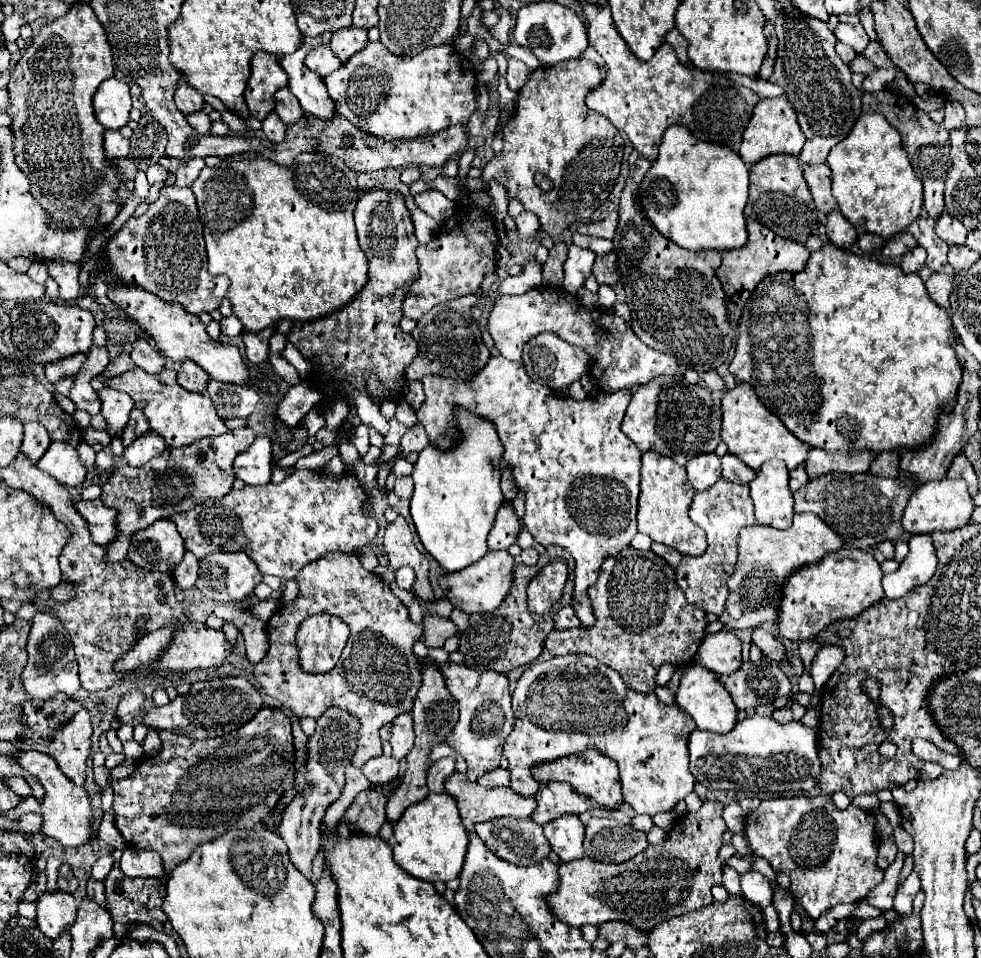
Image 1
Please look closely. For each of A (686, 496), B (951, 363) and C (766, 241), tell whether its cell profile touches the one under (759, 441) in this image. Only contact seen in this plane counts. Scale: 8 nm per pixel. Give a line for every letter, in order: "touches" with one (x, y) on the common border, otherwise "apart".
A: apart
B: touches (774, 413)
C: apart

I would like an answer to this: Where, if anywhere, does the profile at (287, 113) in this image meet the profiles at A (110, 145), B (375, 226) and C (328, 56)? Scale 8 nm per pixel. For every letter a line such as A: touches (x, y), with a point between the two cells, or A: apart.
A: apart
B: apart
C: apart

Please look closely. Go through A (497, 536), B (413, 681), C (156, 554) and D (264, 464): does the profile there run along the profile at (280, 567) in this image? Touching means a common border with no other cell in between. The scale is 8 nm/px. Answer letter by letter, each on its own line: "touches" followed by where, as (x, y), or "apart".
A: apart
B: touches (321, 556)
C: touches (179, 533)
D: touches (257, 485)

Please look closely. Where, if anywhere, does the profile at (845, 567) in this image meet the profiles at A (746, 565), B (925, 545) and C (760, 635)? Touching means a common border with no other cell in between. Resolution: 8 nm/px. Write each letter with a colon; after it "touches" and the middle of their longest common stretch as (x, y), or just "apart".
A: touches (796, 570)
B: touches (881, 586)
C: touches (779, 640)

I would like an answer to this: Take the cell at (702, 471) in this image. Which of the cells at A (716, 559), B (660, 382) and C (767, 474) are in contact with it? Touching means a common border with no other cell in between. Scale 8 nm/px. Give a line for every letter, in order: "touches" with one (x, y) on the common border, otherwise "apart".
A: touches (708, 487)
B: touches (698, 454)
C: apart

